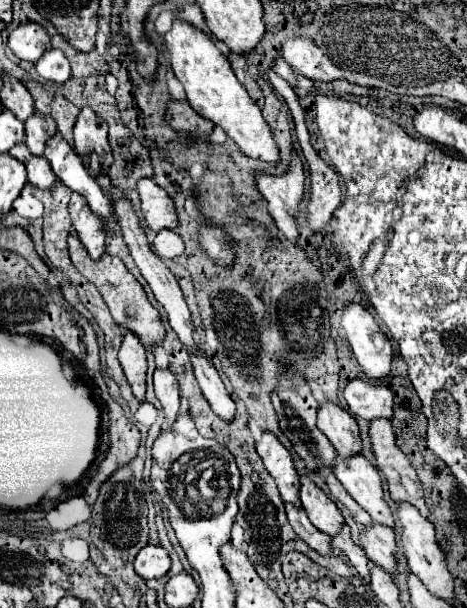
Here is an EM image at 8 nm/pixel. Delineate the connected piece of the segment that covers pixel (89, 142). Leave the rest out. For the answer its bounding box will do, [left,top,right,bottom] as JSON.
[73,107,113,169]

